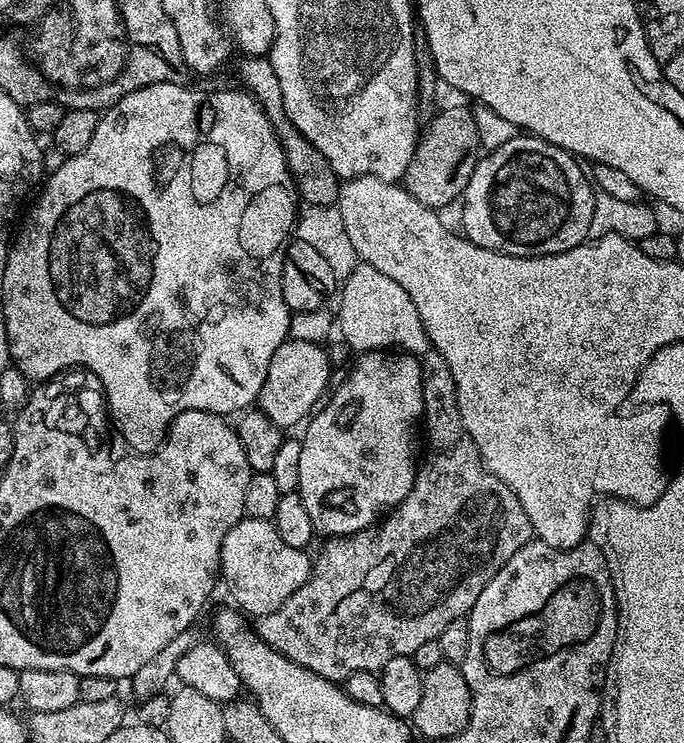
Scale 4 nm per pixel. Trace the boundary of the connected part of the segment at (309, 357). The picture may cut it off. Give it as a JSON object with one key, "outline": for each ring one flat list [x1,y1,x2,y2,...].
{"outline":[[289,338,282,346,278,346,278,350,274,350,274,358,270,358,270,370,266,370,266,382,262,382,258,408,281,430,289,430,295,424,303,425,325,399,329,391,332,364,322,349,319,343]]}

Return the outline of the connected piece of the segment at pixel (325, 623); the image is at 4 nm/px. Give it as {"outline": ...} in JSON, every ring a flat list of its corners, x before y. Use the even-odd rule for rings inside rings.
{"outline":[[429,350,420,360,420,369,422,370,422,402,424,403,422,432,423,435,424,432,428,435,428,449,425,452,423,449,410,494,406,494,406,498,398,507,393,508,383,519,365,532,356,532,353,536,334,536,325,539,320,553,312,560,312,573,308,575,303,586,294,590,294,594,290,594,290,598,286,598,286,602,282,602,278,610,274,610,274,614,258,616,254,620,256,633,260,635,262,642,266,642,286,658,306,666,306,670,314,670,314,674,322,674,322,678,333,682,347,680,351,672,379,673,380,668,386,666,386,662,390,662,390,658,412,656,414,650,418,650,418,646,437,640,442,630,450,626,450,622,467,617,472,611,474,602,478,602,478,594,486,590,486,582,490,582,490,578,494,578,494,574,498,574,498,570,502,570,502,566,506,566,506,562,510,562,510,558,514,558,514,554,518,554,518,550,522,550,522,546,526,546,534,536,530,518,526,518,526,510,522,510,522,502,518,502,516,495,485,466,478,454,478,446,474,446,470,434,466,434,462,426,454,374,450,374,450,366,446,366,446,358,442,358,442,354,438,354,435,350]]}

